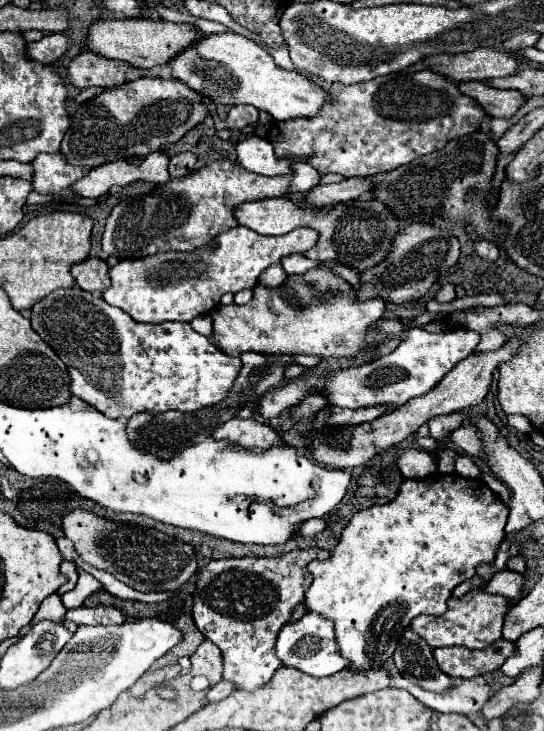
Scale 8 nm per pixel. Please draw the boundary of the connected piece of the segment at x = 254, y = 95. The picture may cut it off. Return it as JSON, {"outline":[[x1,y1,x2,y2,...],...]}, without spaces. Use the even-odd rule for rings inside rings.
{"outline":[[225,31,203,35,195,45,189,45,177,57,169,59,171,77,183,81,197,93,223,105,255,105,267,111,275,121,315,115,327,101,327,93,295,71,279,69,273,57,255,41]]}

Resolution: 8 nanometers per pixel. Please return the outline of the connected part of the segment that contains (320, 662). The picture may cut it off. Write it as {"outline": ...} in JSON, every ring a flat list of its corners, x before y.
{"outline":[[305,613,303,619,299,619,293,625,285,625,279,631,275,655,279,657,279,661,285,667,299,669,311,677,329,677,347,667,345,659,337,653,337,645,333,641,333,625,329,625,329,621,325,621,325,617,317,617,313,613]]}

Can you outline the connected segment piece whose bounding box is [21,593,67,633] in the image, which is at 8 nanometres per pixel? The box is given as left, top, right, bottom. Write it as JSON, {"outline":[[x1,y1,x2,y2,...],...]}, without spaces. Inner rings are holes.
{"outline":[[53,593,53,595,49,595,49,597,41,603,37,615,33,617,33,621,31,621,27,627,21,629,21,633,27,633,33,625,37,625,37,623,41,623,41,621,53,621,53,623,57,623,57,625,63,625,63,621,65,621,65,611,67,611,67,609,63,607,63,603,61,603,61,599,57,597,57,593]]}

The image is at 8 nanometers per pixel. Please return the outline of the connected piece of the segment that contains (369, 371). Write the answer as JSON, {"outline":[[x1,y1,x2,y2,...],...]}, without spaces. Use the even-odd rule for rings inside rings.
{"outline":[[415,327,415,329,409,329,405,339,399,343,399,347,393,353,385,355,383,359,374,359,369,363,342,369,331,375,329,372,317,377,313,374,307,381,301,381,301,383,291,381,279,389,273,389,267,397,261,399,259,413,265,419,271,419,283,409,297,405,303,397,307,397,313,391,325,395,331,405,339,405,339,407,361,409,361,407,387,405,387,407,399,409,407,405,411,399,421,397,429,393,431,389,435,389,439,381,445,377,445,373,449,373,459,361,463,361,475,351,479,341,481,341,481,335,471,329,455,327,445,333,429,333,425,329],[385,383,391,387,385,387]]}

